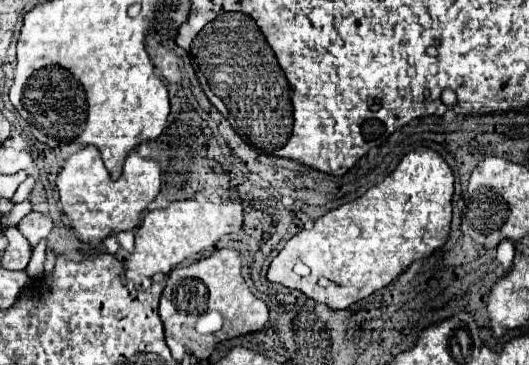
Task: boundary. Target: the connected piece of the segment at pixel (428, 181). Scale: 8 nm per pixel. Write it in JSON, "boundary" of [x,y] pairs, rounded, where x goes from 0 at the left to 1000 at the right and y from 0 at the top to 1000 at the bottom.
{"boundary":[[[817,405],[771,416],[752,455],[681,542],[620,575],[590,625],[556,641],[507,734],[507,767],[571,795],[631,849],[699,811],[752,762],[783,712],[839,674],[854,603],[858,477]]]}

